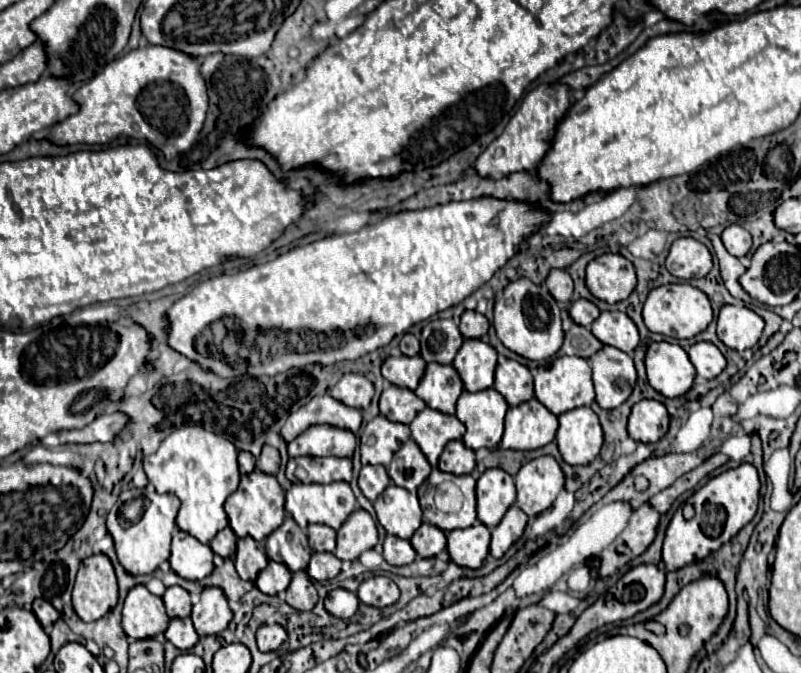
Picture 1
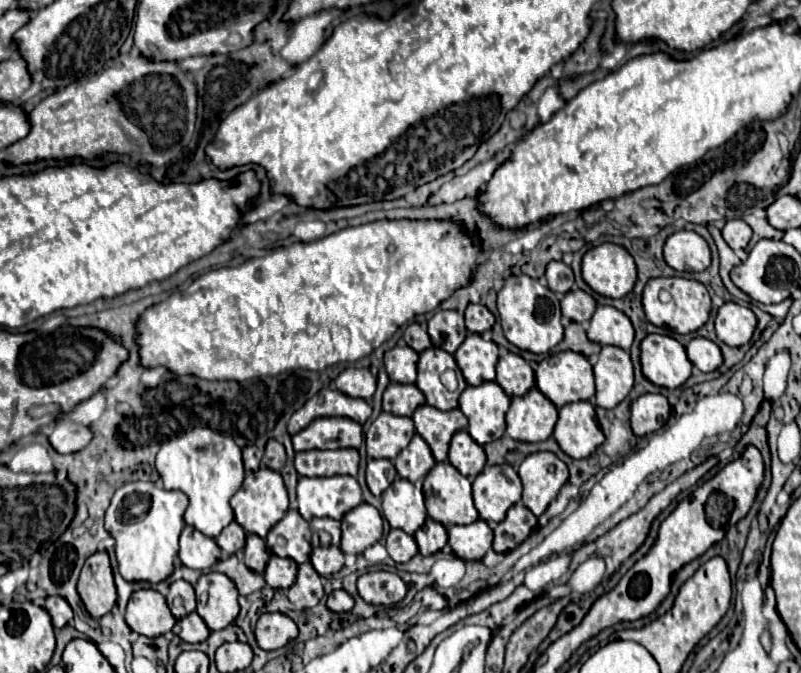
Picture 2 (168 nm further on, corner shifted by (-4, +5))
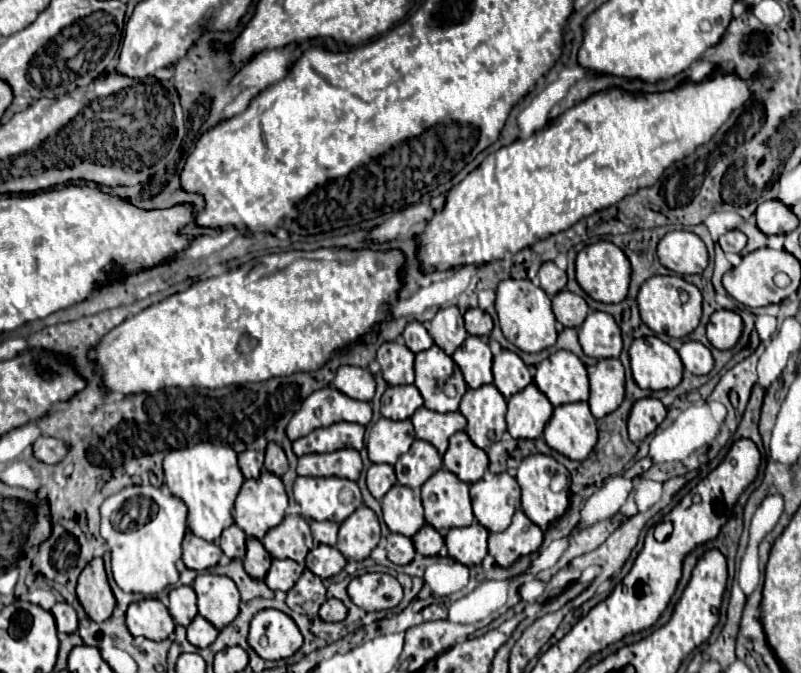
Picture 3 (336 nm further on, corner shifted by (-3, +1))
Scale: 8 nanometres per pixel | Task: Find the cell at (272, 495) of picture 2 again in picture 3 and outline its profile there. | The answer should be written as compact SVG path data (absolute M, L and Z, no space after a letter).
M262 470L258 478L244 480L236 498L234 520L246 532L262 540L266 532L278 526L286 514L288 496L278 476Z

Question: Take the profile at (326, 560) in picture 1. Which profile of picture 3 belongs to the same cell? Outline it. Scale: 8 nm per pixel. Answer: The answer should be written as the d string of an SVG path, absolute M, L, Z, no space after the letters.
M318 546L312 548L306 556L306 568L320 576L322 580L336 576L346 566L346 558L332 546Z

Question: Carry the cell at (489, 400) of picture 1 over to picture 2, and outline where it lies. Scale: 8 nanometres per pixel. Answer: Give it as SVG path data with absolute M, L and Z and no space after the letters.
M497 382L467 386L459 398L459 410L469 418L467 432L477 444L487 444L505 434L505 412L509 396L501 392Z

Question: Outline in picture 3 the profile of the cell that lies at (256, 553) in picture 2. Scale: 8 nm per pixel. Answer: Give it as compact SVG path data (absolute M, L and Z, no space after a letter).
M256 538L246 540L246 556L244 556L244 568L252 578L264 580L268 568L270 568L272 556L266 552L266 548Z

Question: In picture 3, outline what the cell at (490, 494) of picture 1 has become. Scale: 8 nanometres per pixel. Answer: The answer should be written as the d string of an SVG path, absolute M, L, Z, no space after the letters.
M508 472L486 474L470 486L470 498L476 520L488 532L502 532L520 508L520 486Z

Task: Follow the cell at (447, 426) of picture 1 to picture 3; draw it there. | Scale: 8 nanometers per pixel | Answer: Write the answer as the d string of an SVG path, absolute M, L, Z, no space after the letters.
M418 408L410 418L416 430L416 438L430 442L440 454L448 448L448 438L466 428L466 418L460 412L432 412L428 408Z

